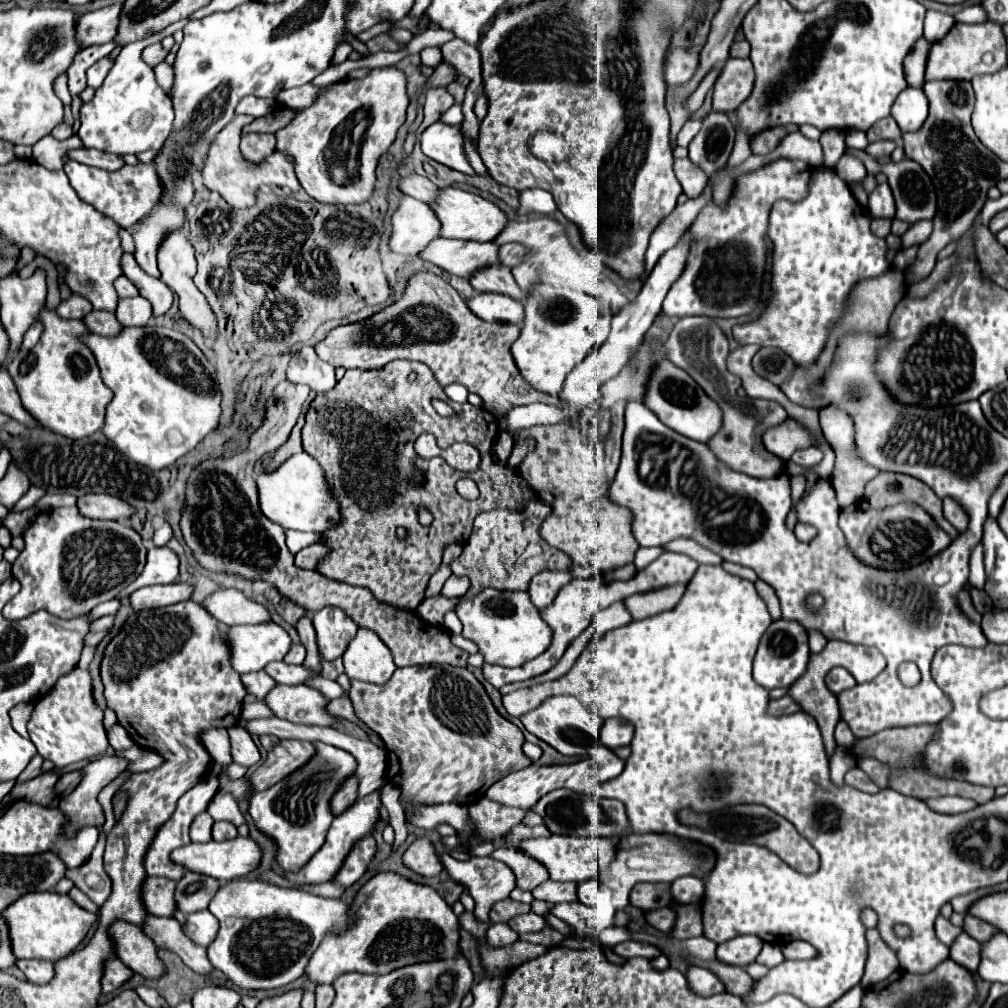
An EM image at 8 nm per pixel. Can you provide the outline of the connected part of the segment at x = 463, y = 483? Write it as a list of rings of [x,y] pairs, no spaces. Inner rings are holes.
[[[462,478],[456,484],[457,492],[467,500],[475,500],[480,495],[477,484],[470,478]]]

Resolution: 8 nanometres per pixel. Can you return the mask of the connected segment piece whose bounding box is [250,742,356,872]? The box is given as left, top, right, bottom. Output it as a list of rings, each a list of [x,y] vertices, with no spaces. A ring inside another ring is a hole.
[[[316,742],[316,756],[310,764],[290,774],[268,792],[256,792],[250,800],[250,816],[256,828],[274,840],[276,862],[286,872],[298,872],[324,844],[326,832],[332,824],[328,802],[336,786],[356,770],[356,758],[336,746]]]

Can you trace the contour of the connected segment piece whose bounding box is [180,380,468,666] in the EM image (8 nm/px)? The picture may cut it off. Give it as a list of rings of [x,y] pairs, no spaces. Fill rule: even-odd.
[[[288,380],[280,382],[272,390],[272,396],[266,400],[262,424],[256,432],[250,434],[248,450],[230,458],[206,460],[192,470],[186,482],[186,508],[180,518],[184,542],[190,546],[196,562],[210,572],[236,574],[246,580],[260,578],[272,584],[284,598],[302,606],[306,612],[318,612],[324,606],[342,608],[346,616],[356,622],[356,626],[368,628],[380,636],[380,640],[390,648],[396,666],[466,666],[468,652],[456,648],[444,628],[430,626],[416,612],[396,610],[388,604],[378,602],[368,588],[332,582],[318,572],[296,568],[294,556],[282,540],[284,528],[264,518],[258,506],[252,468],[256,460],[260,460],[268,452],[274,452],[288,440],[306,398],[308,386],[292,384]]]

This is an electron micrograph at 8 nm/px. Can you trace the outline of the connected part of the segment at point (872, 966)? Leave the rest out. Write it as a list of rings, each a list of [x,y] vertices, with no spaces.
[[[866,930],[866,942],[868,942],[868,960],[866,960],[866,970],[860,984],[872,986],[872,982],[882,982],[892,972],[898,970],[898,958],[878,938],[876,930]]]

